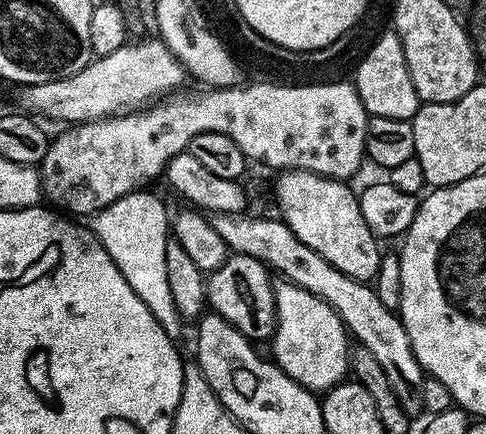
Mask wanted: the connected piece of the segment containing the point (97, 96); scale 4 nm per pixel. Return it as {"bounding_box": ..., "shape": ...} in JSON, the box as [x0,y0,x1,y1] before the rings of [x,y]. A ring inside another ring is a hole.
{"bounding_box":[18,40,185,125],"shape":[[[162,40],[128,42],[121,50],[92,59],[85,70],[77,70],[69,78],[57,78],[53,82],[25,84],[18,89],[18,107],[35,118],[48,116],[60,120],[60,125],[84,124],[90,120],[103,120],[107,116],[121,116],[137,112],[152,102],[176,91],[185,77],[185,69]]]}

